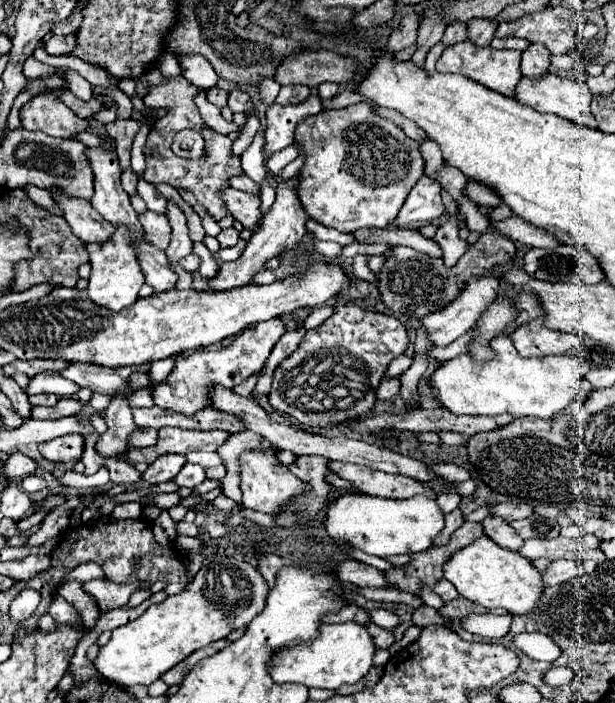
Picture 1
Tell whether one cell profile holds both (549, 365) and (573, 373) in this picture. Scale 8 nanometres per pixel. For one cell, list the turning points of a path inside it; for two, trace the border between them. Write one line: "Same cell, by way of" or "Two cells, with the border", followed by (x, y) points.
Same cell, by way of (561, 365)

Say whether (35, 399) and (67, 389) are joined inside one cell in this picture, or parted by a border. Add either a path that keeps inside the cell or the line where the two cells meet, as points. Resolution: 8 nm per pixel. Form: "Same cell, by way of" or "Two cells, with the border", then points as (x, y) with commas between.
Two cells, with the border (29, 395), (50, 393), (59, 396), (59, 398)

